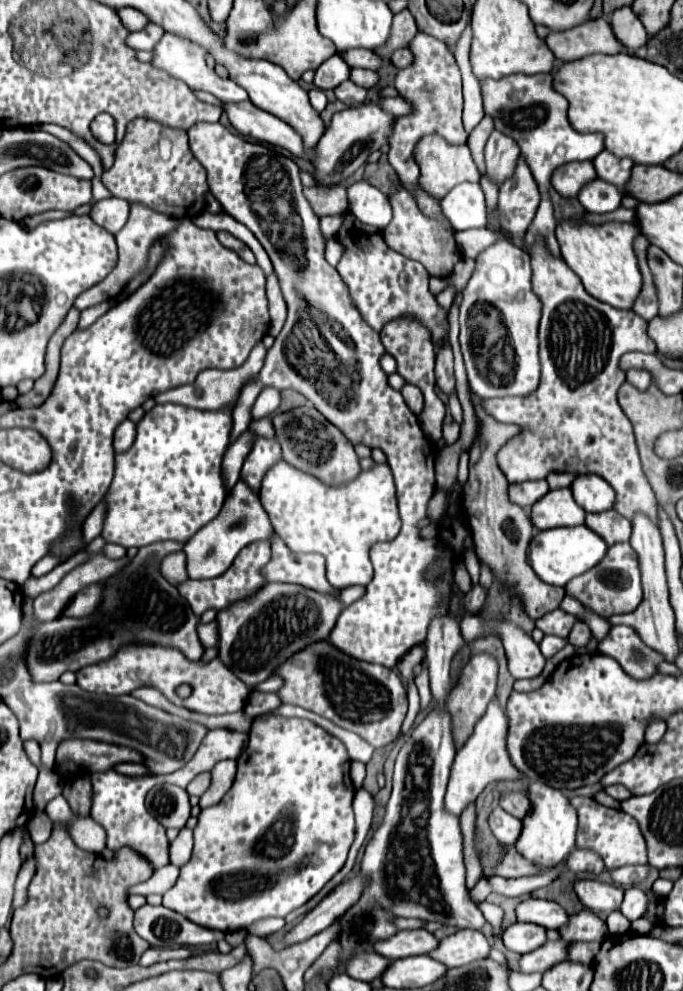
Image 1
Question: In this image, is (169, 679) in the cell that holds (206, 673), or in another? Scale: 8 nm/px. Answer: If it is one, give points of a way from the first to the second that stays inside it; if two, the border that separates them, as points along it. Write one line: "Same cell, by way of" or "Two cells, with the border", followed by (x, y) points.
Same cell, by way of (189, 672)

